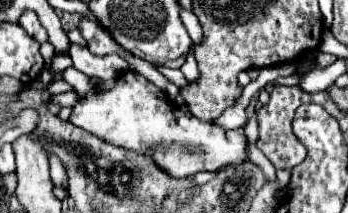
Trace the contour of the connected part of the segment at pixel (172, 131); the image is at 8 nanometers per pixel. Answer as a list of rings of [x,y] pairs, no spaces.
[[[72,66],[62,72],[62,80],[74,86],[80,94],[80,102],[72,108],[72,124],[116,146],[150,156],[174,178],[192,176],[200,170],[218,170],[246,160],[246,136],[242,130],[222,130],[212,122],[202,122],[194,116],[182,114],[160,88],[134,70],[124,72],[116,80],[114,90],[104,94],[96,94],[88,86],[88,76]]]

